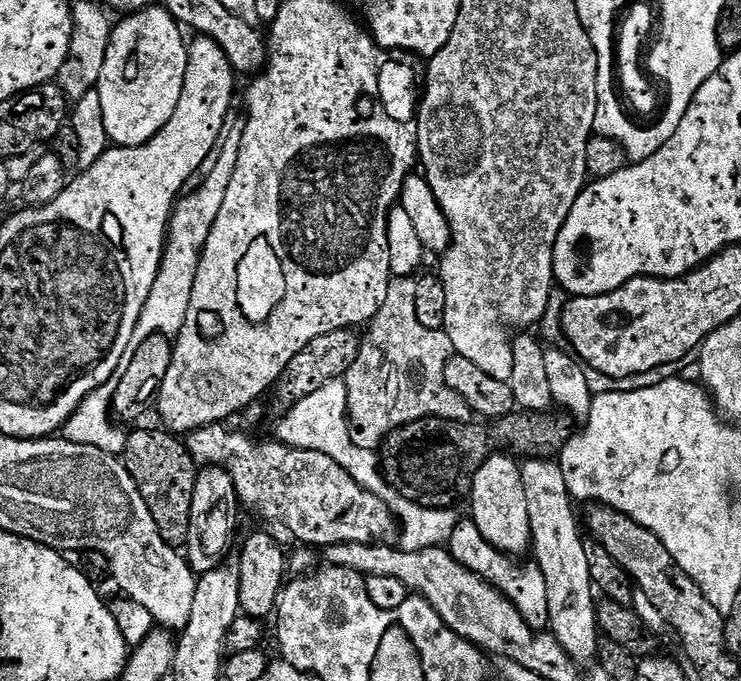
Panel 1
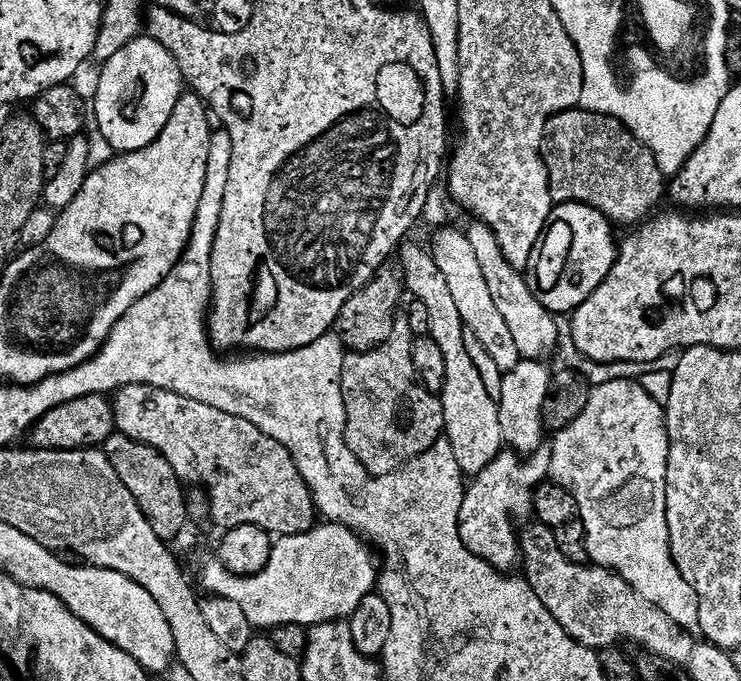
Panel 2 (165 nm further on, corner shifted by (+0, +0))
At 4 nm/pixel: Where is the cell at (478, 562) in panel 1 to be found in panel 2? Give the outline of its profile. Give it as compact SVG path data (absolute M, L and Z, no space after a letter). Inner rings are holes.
M541 446L537 452L521 455L519 452L502 450L467 485L462 498L460 525L458 534L470 550L478 558L482 558L498 572L511 573L512 568L521 563L520 541L517 525L512 525L512 516L529 515L532 508L532 494L540 484L549 479L552 471L551 447Z

